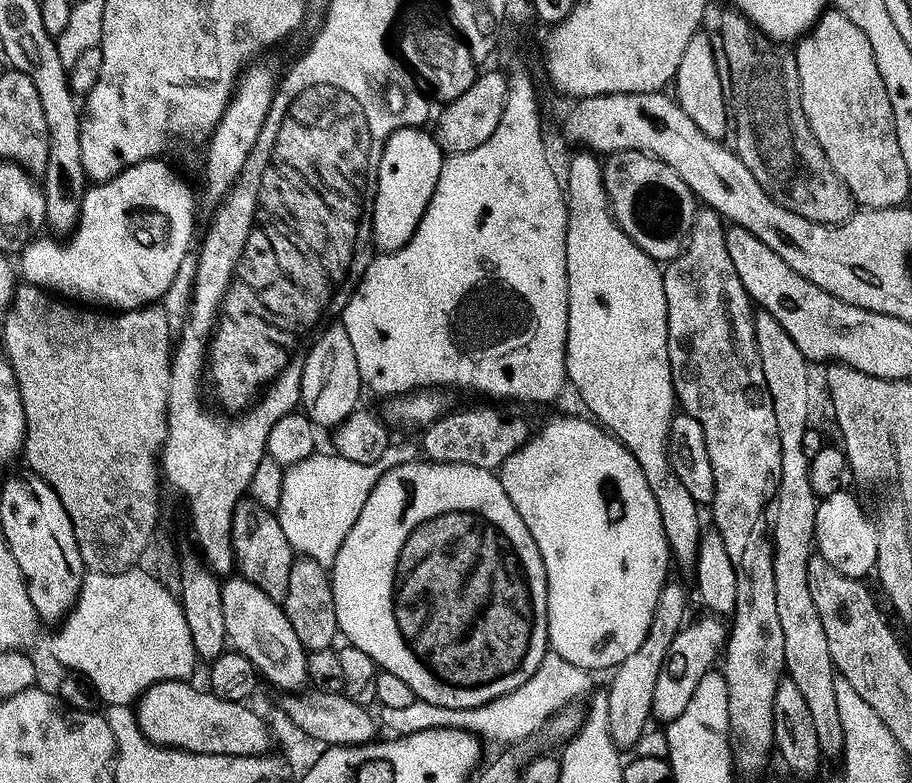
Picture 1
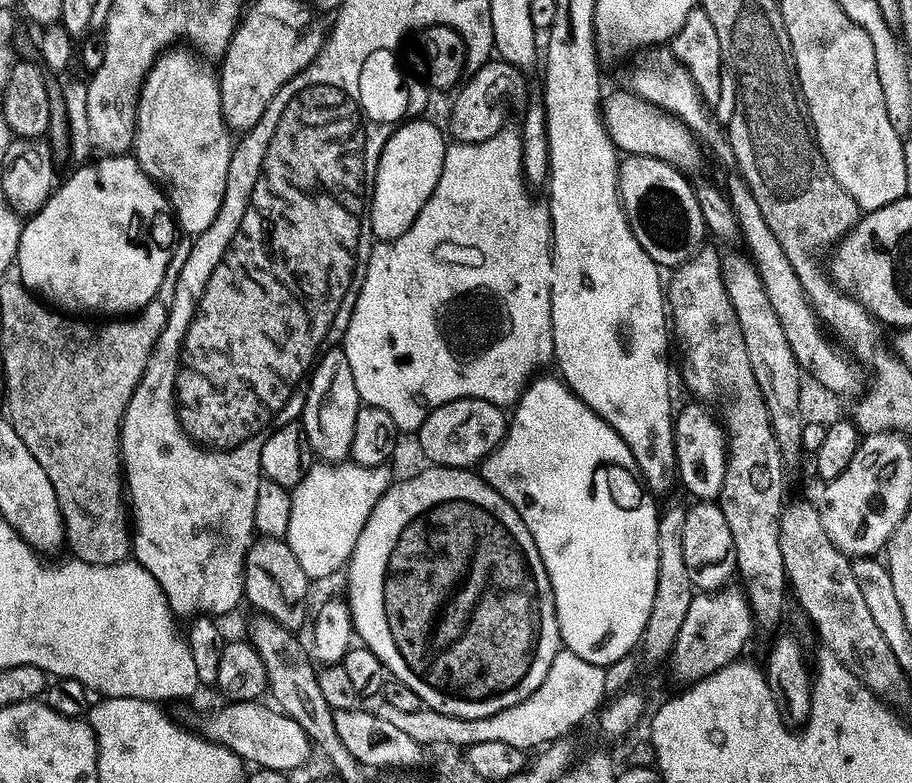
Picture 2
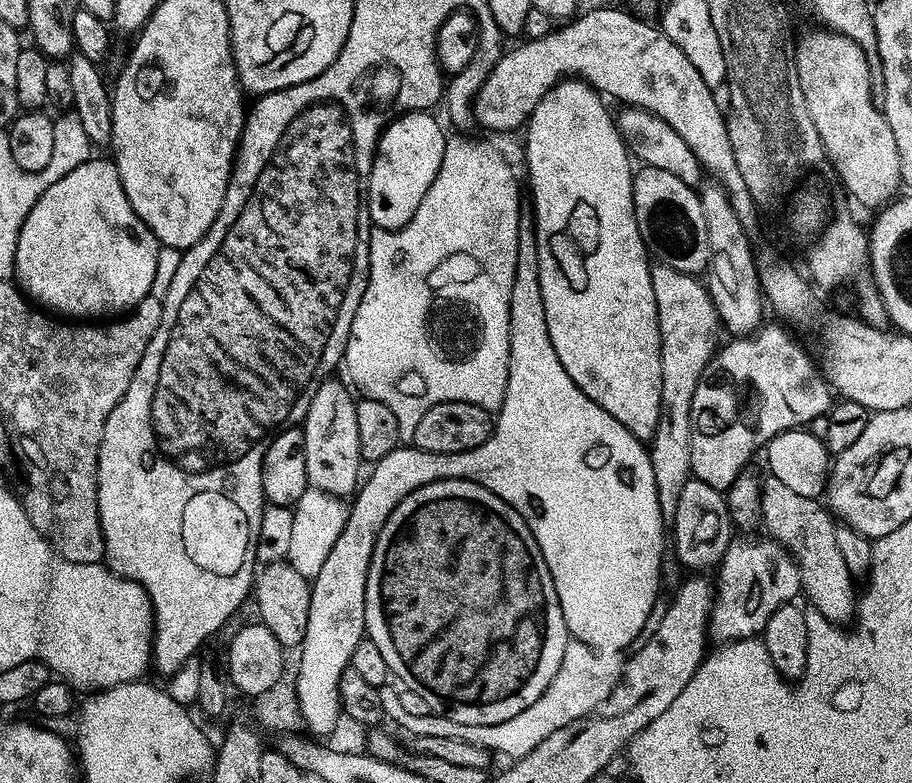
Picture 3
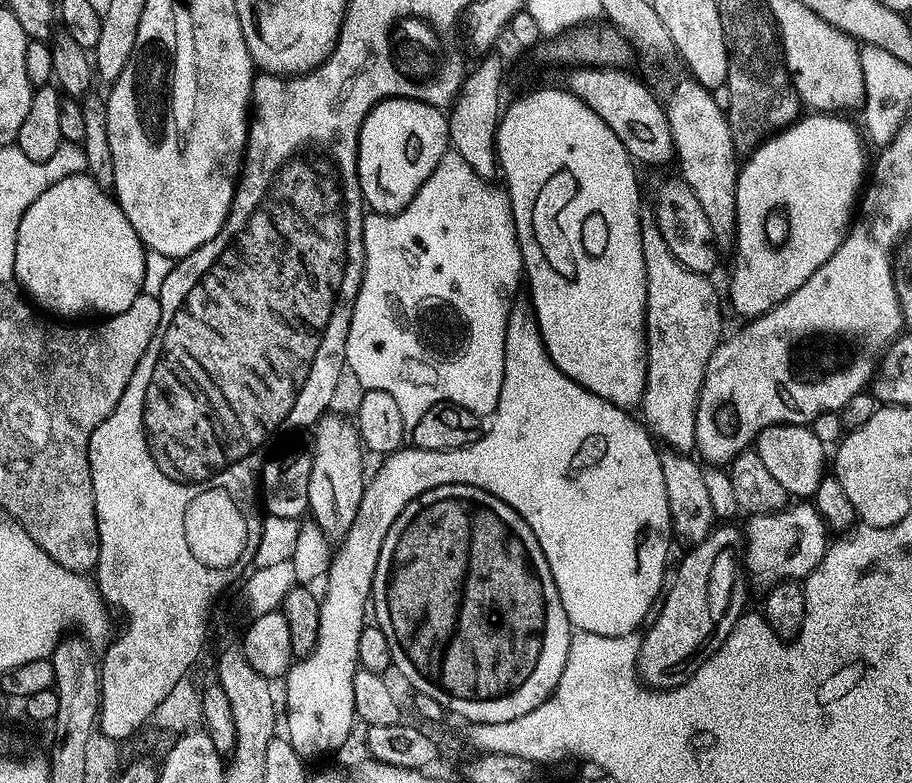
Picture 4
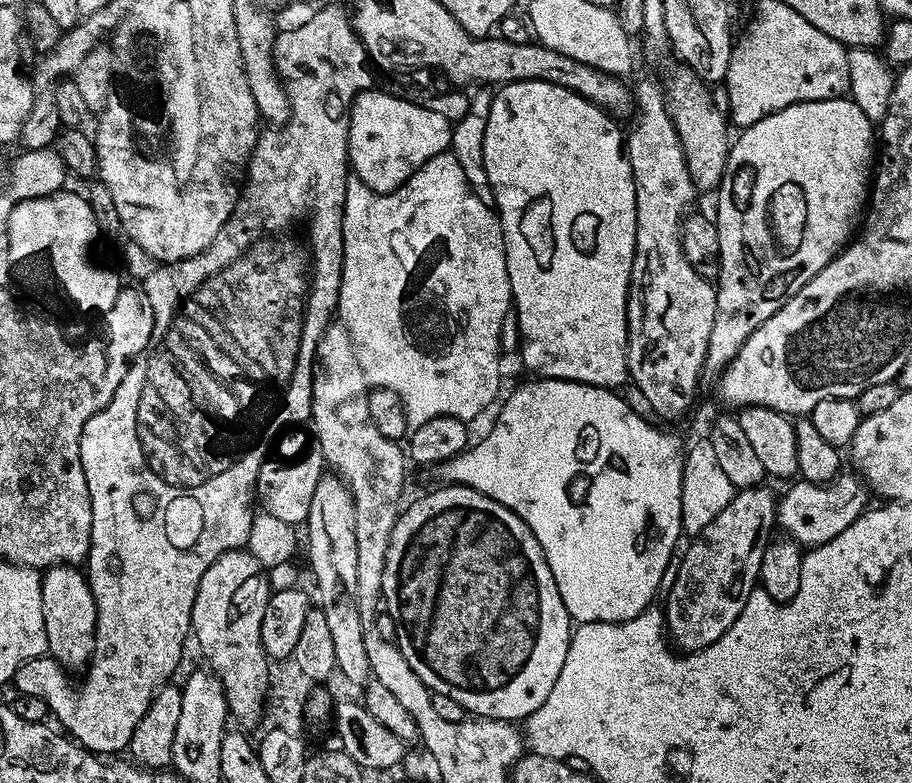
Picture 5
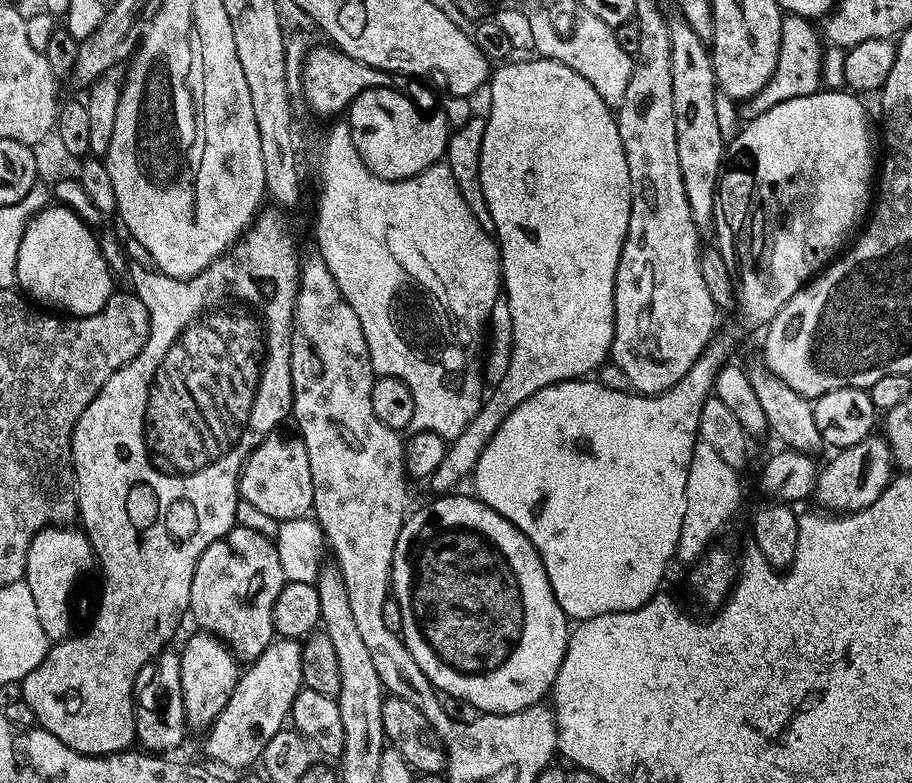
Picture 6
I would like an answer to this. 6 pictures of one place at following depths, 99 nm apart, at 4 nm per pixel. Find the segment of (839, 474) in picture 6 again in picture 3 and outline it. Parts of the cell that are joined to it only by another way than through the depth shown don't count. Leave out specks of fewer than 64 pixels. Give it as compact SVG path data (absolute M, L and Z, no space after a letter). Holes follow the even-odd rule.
M738 538L733 539L731 544L725 550L722 555L722 559L719 561L718 568L720 568L720 584L718 580L718 587L714 592L714 603L712 606L712 611L710 613L710 624L716 632L721 637L719 638L724 642L731 642L733 640L747 640L749 638L755 637L757 634L763 633L766 622L770 618L770 614L774 614L774 610L778 610L783 604L795 601L801 595L802 589L800 586L800 571L796 565L795 559L790 555L787 549L783 548L781 544L776 543L775 540L771 538L763 538L764 540L738 540Z

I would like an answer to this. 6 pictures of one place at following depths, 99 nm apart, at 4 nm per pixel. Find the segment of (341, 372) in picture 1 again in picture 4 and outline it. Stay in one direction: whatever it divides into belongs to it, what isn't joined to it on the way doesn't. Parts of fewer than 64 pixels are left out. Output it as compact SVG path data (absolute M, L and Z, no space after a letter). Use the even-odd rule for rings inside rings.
M332 415L321 416L314 428L316 441L310 445L312 465L310 466L310 486L308 487L308 512L329 542L339 542L344 539L350 526L354 526L354 514L358 514L358 502L362 502L366 483L366 472L364 476L366 452L360 443L360 433L356 431L355 423L349 417L347 420L344 416Z

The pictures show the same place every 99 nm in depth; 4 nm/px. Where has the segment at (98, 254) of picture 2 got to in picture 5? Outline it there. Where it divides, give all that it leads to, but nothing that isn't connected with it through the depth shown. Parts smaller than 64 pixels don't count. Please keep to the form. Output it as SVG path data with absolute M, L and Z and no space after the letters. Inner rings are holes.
M61 190L52 196L39 196L33 200L17 200L8 219L8 257L15 275L28 283L32 292L45 292L52 300L65 300L80 312L103 314L114 306L121 294L120 276L104 264L96 264L92 257L92 247L96 239L101 239L100 226L94 216L91 204L83 195Z

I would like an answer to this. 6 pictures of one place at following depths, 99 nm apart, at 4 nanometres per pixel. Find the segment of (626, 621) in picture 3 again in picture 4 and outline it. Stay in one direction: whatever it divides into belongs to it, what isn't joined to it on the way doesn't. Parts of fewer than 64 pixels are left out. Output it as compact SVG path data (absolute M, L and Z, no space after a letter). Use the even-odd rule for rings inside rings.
M517 299L506 313L506 319L504 321L504 347L502 349L502 359L504 362L504 377L502 378L502 390L498 394L498 406L496 407L495 412L493 412L490 417L490 423L492 423L492 425L490 425L489 428L487 425L486 431L481 436L479 436L477 440L475 440L472 444L467 444L466 446L462 446L461 448L451 448L450 450L422 450L421 448L414 448L411 446L399 448L397 452L391 452L389 456L385 456L379 461L380 469L378 469L377 472L373 474L373 476L371 473L370 479L367 481L367 483L365 483L364 493L362 494L362 502L358 502L358 514L354 514L354 526L350 526L350 530L344 536L344 539L339 541L338 547L332 553L332 563L328 565L328 575L326 577L326 583L323 585L323 587L325 586L324 596L322 592L322 599L320 600L320 613L318 614L318 638L316 639L316 645L314 646L314 650L310 653L310 655L297 659L295 663L293 663L292 667L289 668L288 675L283 681L283 684L285 683L284 704L286 707L288 707L288 713L286 713L285 716L283 713L282 716L283 723L284 720L286 723L288 723L288 732L286 732L286 738L290 742L290 746L294 746L294 750L298 750L298 754L305 762L312 762L312 759L314 759L315 756L328 756L331 754L331 752L338 751L339 748L347 742L348 735L350 735L352 732L352 723L357 723L358 717L356 711L354 710L354 682L352 681L352 679L354 678L354 674L356 673L358 667L357 660L359 658L359 638L362 637L362 632L366 625L366 619L364 619L364 615L369 615L370 612L370 601L372 599L372 583L374 582L374 570L378 566L378 554L382 554L382 542L386 542L386 534L388 533L388 528L398 518L398 514L402 514L402 510L406 510L406 506L410 506L410 502L414 498L418 498L422 494L426 494L426 490L434 490L438 486L465 484L466 486L474 486L478 490L486 490L491 496L497 496L497 498L499 498L502 502L506 502L508 505L510 505L510 507L512 507L513 510L515 510L517 514L522 517L522 519L524 519L524 521L526 522L526 526L530 526L530 530L534 534L534 538L538 538L538 546L542 546L542 554L546 554L546 562L550 566L550 574L552 575L552 577L554 578L554 582L558 586L558 598L562 598L562 606L566 610L566 614L568 615L568 621L571 622L573 629L582 632L597 632L598 634L602 634L603 636L626 636L635 633L637 631L636 627L638 627L640 624L640 619L642 619L648 611L650 611L649 613L653 611L654 605L657 603L658 597L661 595L662 589L665 587L666 576L664 580L664 567L666 567L668 564L668 551L671 550L672 544L674 545L674 537L672 531L670 506L668 505L668 498L666 494L666 482L663 481L663 467L659 464L660 453L658 451L657 445L654 443L653 437L650 435L649 429L645 427L645 425L641 423L641 421L637 419L637 417L636 421L635 418L632 417L630 413L628 413L631 411L625 410L619 404L612 404L611 402L609 402L609 400L603 400L602 398L598 398L594 395L593 392L591 392L590 390L586 390L580 384L574 383L574 381L570 379L570 377L566 374L562 374L562 370L558 370L558 366L554 366L554 362L550 358L550 354L546 350L546 346L544 345L544 343L542 342L542 338L540 337L540 328L536 324L536 311L532 309L532 305L527 299Z

